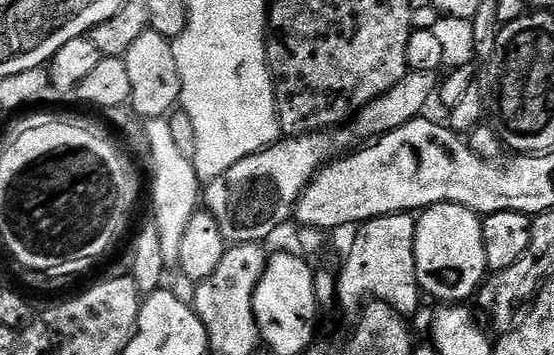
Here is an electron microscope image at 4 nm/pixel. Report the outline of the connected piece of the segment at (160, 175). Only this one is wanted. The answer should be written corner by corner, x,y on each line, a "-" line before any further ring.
157,117
146,122
147,142
151,148
149,160
151,160
151,173
155,178
151,181
151,209
155,212
153,224
157,227
157,235
161,235
161,256
164,257
168,270
178,270
181,259
181,242
185,240
185,230
189,228
189,219
201,205
201,182
195,170
194,160
183,154
179,141
175,138
175,129
170,125
167,117

